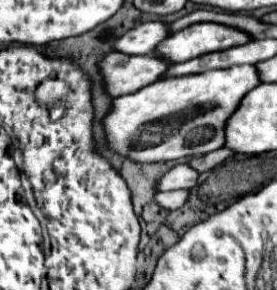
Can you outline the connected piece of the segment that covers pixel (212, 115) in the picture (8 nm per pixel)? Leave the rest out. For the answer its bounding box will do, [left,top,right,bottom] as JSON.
[105,65,261,163]

